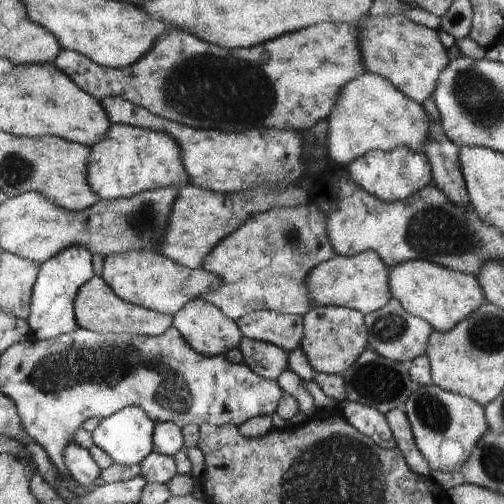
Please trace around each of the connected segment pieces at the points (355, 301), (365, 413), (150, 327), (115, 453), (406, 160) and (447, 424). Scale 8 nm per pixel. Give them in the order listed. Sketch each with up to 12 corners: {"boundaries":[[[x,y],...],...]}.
{"boundaries":[[[374,250],[336,255],[313,268],[306,288],[316,308],[366,314],[393,293]],[[350,400],[339,402],[345,419],[384,448],[397,445],[385,415]],[[103,276],[82,288],[78,322],[100,334],[160,336],[174,315],[124,300]],[[142,407],[102,419],[96,445],[116,463],[142,465],[157,423]],[[423,151],[366,152],[345,168],[386,202],[432,184]],[[419,385],[402,409],[438,472],[458,471],[489,430],[485,407]]]}

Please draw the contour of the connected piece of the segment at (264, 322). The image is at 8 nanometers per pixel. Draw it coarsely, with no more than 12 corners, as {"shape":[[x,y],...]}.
{"shape":[[258,309],[237,320],[244,337],[301,348],[304,316]]}

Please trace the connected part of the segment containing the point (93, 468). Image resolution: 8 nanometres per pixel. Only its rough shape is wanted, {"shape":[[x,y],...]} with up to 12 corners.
{"shape":[[76,441],[66,451],[66,464],[80,485],[101,486],[103,468]]}

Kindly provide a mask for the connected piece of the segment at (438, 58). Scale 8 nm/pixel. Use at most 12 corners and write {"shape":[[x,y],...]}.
{"shape":[[394,14],[357,23],[365,70],[419,105],[448,51],[438,31]]}

